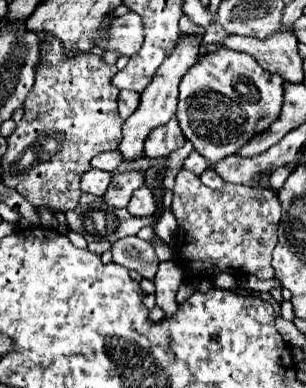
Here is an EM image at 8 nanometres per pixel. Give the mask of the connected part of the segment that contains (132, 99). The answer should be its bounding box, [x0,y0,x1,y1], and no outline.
[118,89,140,119]

